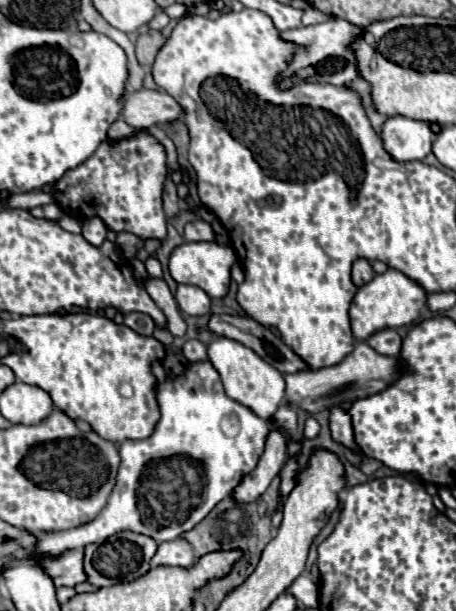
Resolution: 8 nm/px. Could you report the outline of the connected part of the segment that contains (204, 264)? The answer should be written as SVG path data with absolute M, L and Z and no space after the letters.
M185 242L177 246L169 260L169 272L179 284L193 284L205 290L211 298L223 298L231 282L231 266L235 264L235 252L231 246L217 242Z

